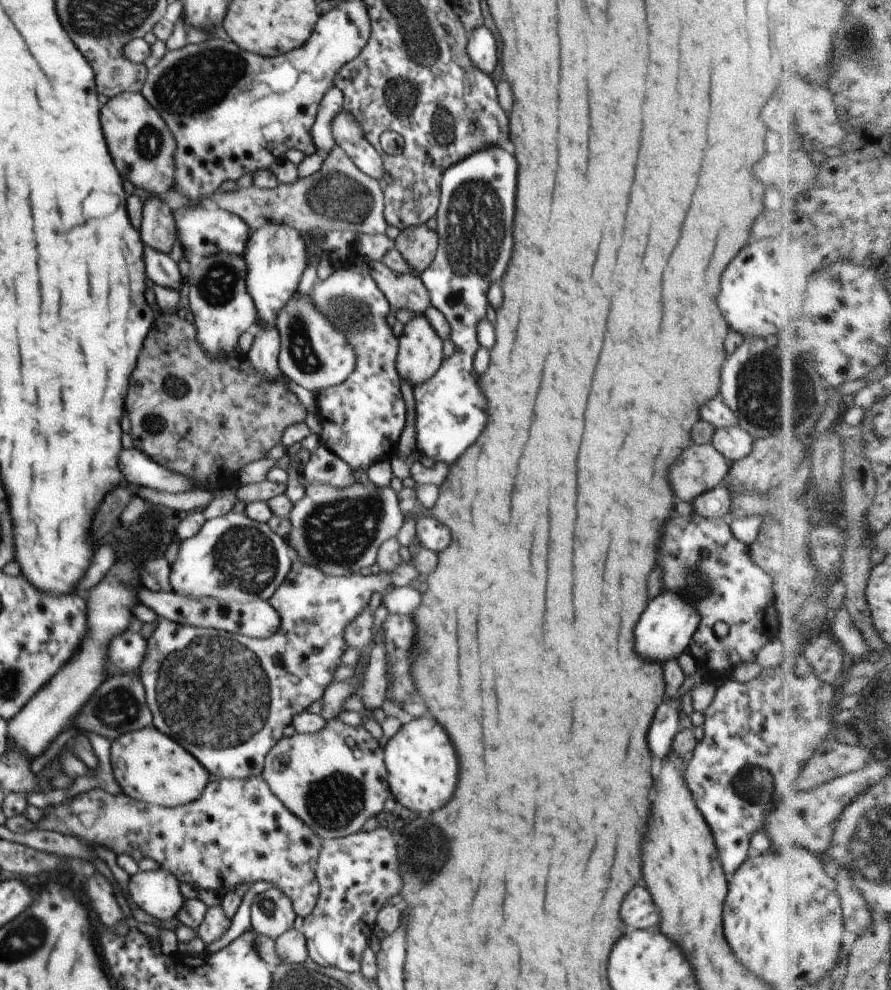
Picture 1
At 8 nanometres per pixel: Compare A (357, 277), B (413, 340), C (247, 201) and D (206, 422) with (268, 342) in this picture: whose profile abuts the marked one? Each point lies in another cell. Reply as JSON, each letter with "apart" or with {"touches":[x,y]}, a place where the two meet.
{"A":"apart","B":"apart","C":"apart","D":{"touches":[258,373]}}

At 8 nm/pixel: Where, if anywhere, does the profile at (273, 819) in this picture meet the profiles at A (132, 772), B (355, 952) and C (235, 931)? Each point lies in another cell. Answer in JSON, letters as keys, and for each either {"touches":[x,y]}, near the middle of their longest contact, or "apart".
{"A":{"touches":[162,805]},"B":{"touches":[316,880]},"C":{"touches":[261,881]}}

